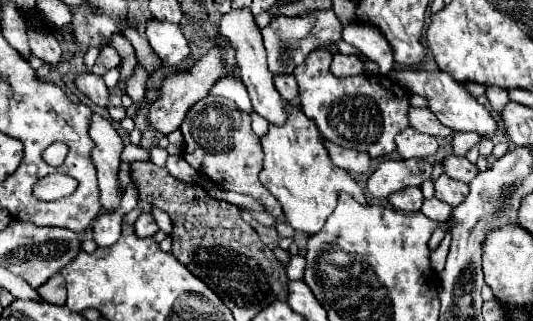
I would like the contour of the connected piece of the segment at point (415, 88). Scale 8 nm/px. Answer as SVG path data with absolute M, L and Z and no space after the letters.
M393 69L389 73L395 81L399 81L409 93L421 95L429 99L429 109L437 115L437 119L451 127L453 131L461 133L477 133L481 137L491 137L497 131L497 119L481 105L475 97L471 97L461 83L457 83L449 73L445 71L419 71L419 69Z

